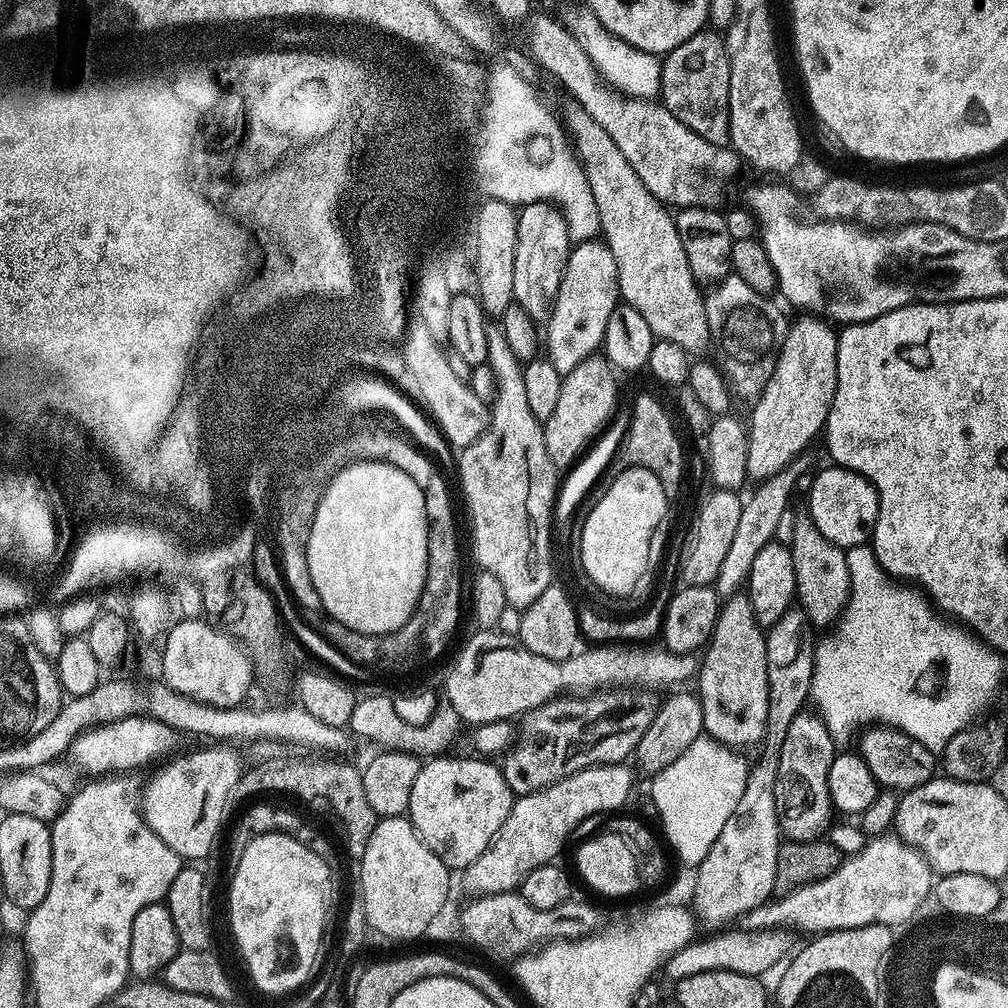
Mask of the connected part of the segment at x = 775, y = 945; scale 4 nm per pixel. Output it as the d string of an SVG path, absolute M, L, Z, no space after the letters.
M736 927L733 932L713 931L705 940L693 939L692 943L678 950L678 954L671 956L666 965L669 981L675 982L682 978L690 978L690 974L702 974L714 970L726 970L760 978L763 977L763 972L770 971L780 959L783 961L789 955L788 932L783 927L764 929Z

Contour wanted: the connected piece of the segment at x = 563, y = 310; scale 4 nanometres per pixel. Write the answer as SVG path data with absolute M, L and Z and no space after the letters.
M597 238L579 241L568 253L564 273L546 321L546 358L560 376L568 376L574 366L581 364L603 345L606 322L610 322L610 314L614 314L621 300L618 269L604 240Z

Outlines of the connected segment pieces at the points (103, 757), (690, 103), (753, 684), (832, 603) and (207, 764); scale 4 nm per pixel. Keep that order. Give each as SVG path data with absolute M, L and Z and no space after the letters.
M131 716L113 724L101 724L98 728L82 733L72 743L70 756L80 763L82 771L89 772L89 777L104 778L109 774L120 774L116 772L132 772L147 764L167 761L181 751L180 740L181 733L166 726L166 722L158 722L149 716Z
M712 30L686 38L682 46L663 57L660 65L660 95L666 110L694 134L727 148L730 144L730 62L723 35Z
M735 594L727 597L721 603L720 613L716 619L716 625L712 631L712 637L707 642L703 649L702 657L698 664L698 680L700 676L700 688L698 687L698 695L700 697L700 705L702 706L702 714L704 715L704 732L711 736L713 740L719 741L720 744L727 744L729 747L739 749L742 744L759 745L764 736L765 728L767 726L767 638L765 629L761 628L758 618L754 618L754 610L750 606L747 595Z
M806 510L797 511L794 515L794 538L790 547L794 558L796 600L799 607L804 610L813 626L820 630L827 629L839 619L843 608L848 604L850 570L846 566L845 549L834 546L830 538L822 535L822 530L814 526L814 518L810 518Z
M210 747L214 748L204 748L201 752L185 751L161 763L155 769L157 772L149 778L148 785L144 788L144 797L138 800L143 818L150 830L154 830L154 834L158 834L158 838L162 838L162 842L166 842L166 846L170 846L170 850L174 850L174 854L178 854L184 862L200 862L196 860L204 860L211 854L212 847L220 836L220 827L224 824L224 808L229 807L228 795L240 780L242 765L239 758L226 749L229 747Z

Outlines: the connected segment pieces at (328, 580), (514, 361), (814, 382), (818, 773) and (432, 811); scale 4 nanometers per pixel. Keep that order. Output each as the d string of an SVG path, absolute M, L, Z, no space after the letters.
M361 460L341 468L340 472L330 481L324 496L318 502L316 513L312 519L312 527L306 533L308 542L308 564L310 578L313 580L318 597L321 598L321 609L329 617L336 619L350 630L361 631L364 635L384 636L390 632L397 631L412 616L412 612L418 606L423 583L426 582L427 572L427 502L424 500L424 492L402 470L398 470L393 464L386 464L383 460Z
M500 326L487 331L486 364L496 379L495 397L490 404L488 429L459 453L460 488L472 515L472 552L479 567L502 582L510 608L523 610L554 582L550 541L558 469L546 454L544 425L530 414L526 403L522 362L510 351Z
M811 314L801 315L801 320L793 319L788 325L788 332L780 347L780 353L774 366L774 374L770 374L770 382L760 392L756 404L752 408L752 421L747 421L748 457L746 466L749 477L757 481L767 481L768 477L778 474L796 456L808 448L812 439L819 437L830 414L830 406L834 402L836 389L836 341L837 333L827 319Z
M804 710L790 722L774 780L774 802L777 803L780 831L789 841L819 840L829 831L834 820L830 762L834 762L837 751L838 745L819 715Z
M441 754L427 762L421 763L420 773L414 782L414 790L410 790L410 806L407 817L416 828L416 833L438 854L438 858L449 870L463 870L471 866L490 846L490 842L498 834L502 822L506 822L506 814L510 814L514 793L506 782L503 771L496 768L491 759L475 758L467 760L464 756Z

